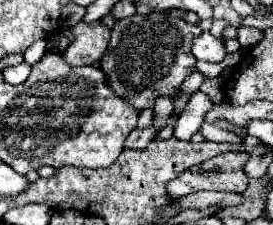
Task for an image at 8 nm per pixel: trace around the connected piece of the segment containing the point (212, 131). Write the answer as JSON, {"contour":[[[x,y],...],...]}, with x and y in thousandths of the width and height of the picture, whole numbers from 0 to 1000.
{"contour":[[[747,547],[740,573],[733,573],[733,591],[740,591],[762,627],[828,627],[828,636],[886,636],[886,627],[894,627],[879,600],[857,600],[857,591],[828,582],[828,573],[813,573],[813,564],[784,556],[784,547],[777,547],[777,556],[769,556],[769,547]]]}

